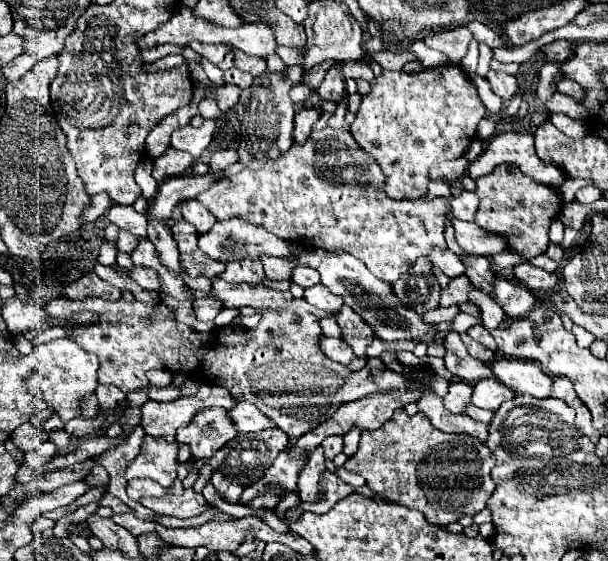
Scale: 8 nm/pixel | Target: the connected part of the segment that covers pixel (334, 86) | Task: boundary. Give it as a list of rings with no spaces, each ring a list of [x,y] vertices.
[[[340,64],[332,66],[332,68],[326,72],[326,78],[324,78],[324,82],[320,84],[318,94],[320,94],[324,100],[332,100],[332,102],[338,102],[338,100],[344,96],[344,78],[342,78],[342,74],[340,74]]]

